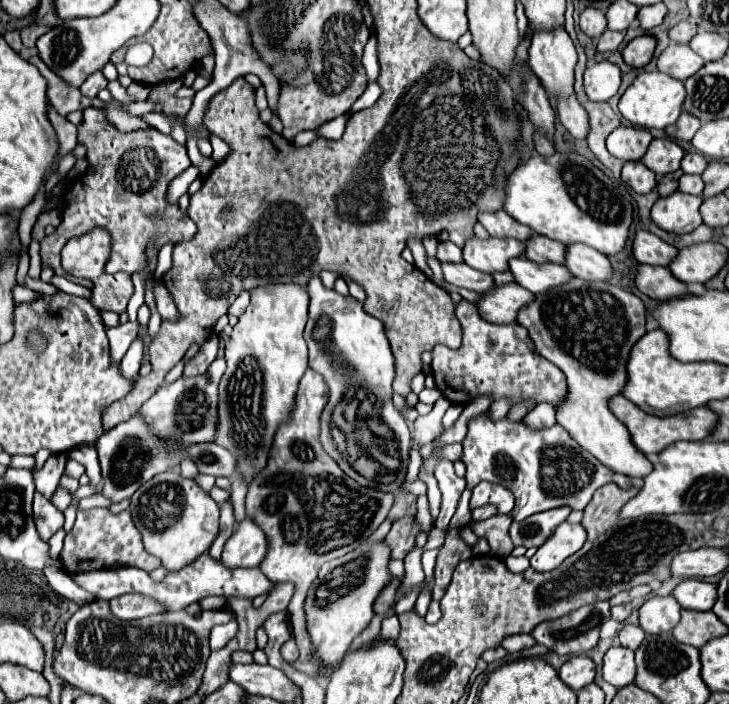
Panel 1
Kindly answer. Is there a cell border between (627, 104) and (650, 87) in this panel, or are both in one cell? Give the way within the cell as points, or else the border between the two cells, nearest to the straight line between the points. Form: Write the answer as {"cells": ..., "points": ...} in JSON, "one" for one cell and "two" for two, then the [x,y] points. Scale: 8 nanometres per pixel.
{"cells":"one","points":[[630,102],[642,105]]}

